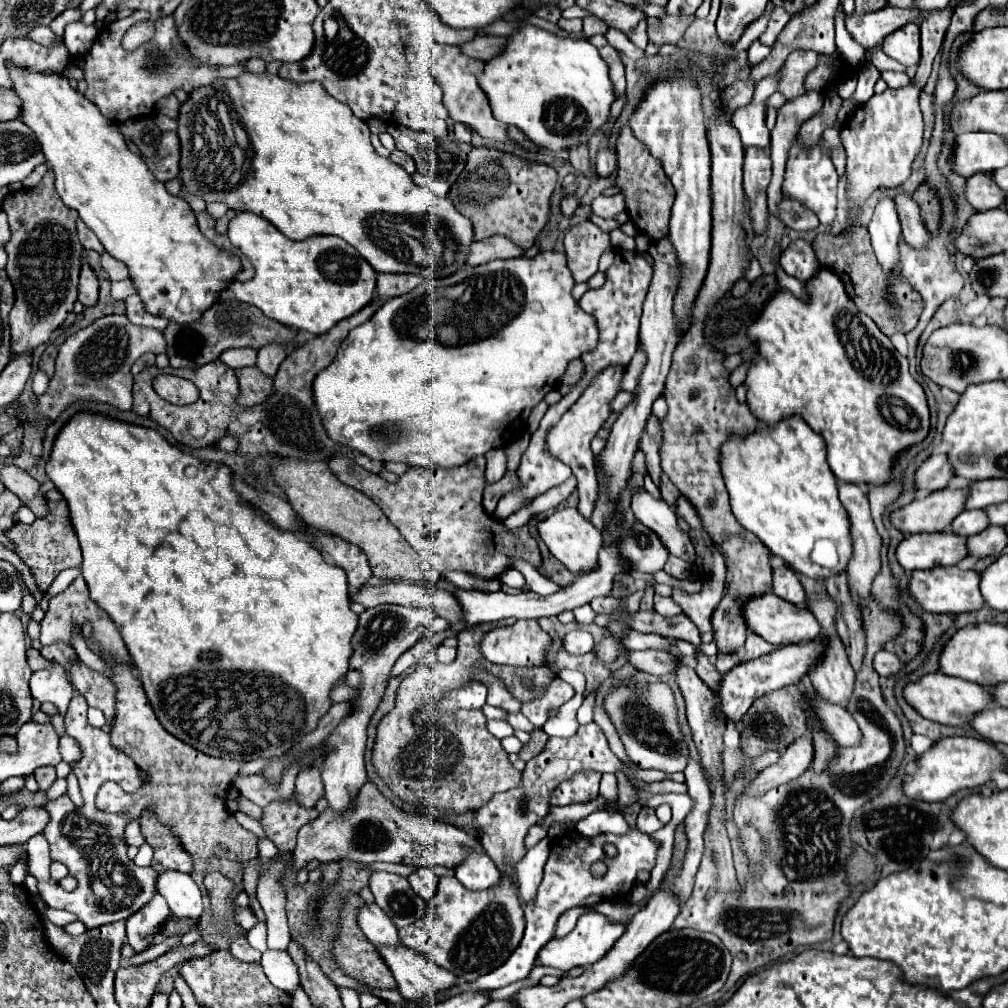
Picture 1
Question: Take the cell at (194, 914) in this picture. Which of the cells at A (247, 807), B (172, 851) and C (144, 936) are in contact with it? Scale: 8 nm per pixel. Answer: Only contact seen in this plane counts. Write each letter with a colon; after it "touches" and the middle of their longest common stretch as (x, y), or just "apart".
A: apart
B: touches (175, 870)
C: touches (166, 902)

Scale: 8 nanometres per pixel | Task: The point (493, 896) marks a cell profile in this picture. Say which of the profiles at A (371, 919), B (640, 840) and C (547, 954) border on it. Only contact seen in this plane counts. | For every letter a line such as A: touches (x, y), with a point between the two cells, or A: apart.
A: touches (399, 937)
B: touches (512, 951)
C: apart

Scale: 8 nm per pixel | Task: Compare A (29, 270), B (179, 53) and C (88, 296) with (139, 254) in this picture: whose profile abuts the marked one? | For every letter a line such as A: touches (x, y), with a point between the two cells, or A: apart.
A: touches (59, 194)
B: touches (100, 111)
C: apart

